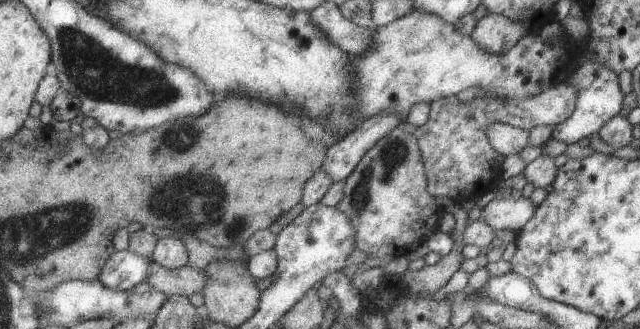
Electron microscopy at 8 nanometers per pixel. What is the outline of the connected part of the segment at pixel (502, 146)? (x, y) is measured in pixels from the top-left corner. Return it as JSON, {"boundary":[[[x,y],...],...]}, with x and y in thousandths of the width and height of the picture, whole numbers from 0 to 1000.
{"boundary":[[[783,368],[763,377],[756,389],[756,404],[767,450],[788,477],[794,468],[808,468],[825,438],[825,395],[809,392]]]}

